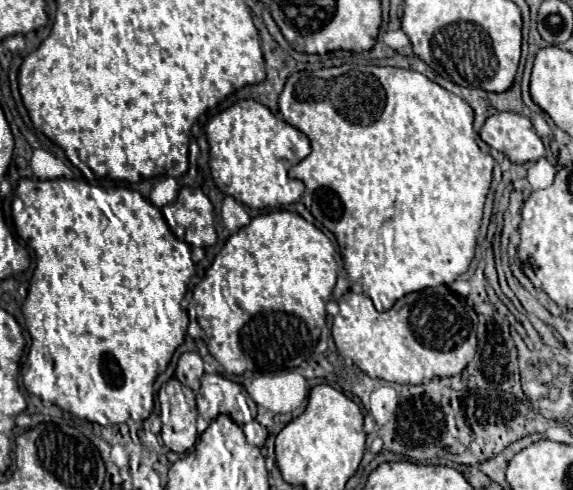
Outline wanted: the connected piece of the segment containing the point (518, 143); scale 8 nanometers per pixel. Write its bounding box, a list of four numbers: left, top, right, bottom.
[480,113,546,163]

